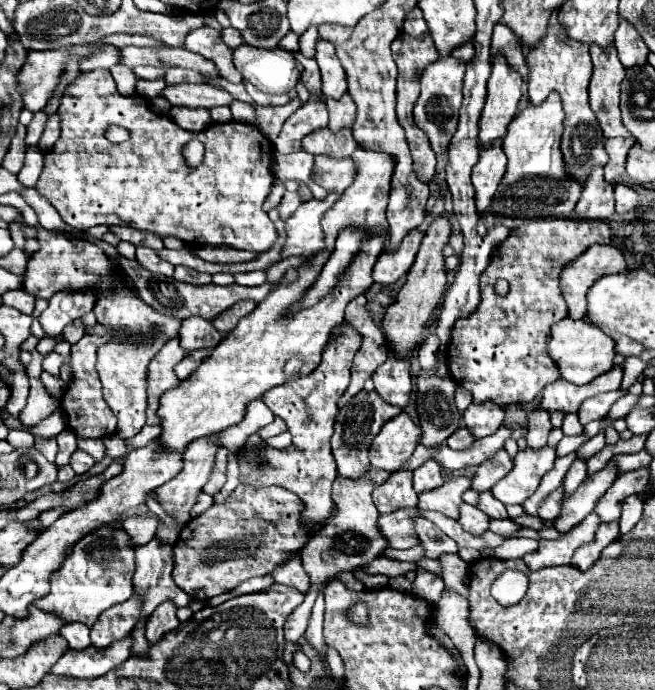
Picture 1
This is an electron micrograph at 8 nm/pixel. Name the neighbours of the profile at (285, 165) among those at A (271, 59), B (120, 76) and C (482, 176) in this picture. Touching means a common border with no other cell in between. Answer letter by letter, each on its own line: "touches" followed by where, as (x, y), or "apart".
A: apart
B: apart
C: apart

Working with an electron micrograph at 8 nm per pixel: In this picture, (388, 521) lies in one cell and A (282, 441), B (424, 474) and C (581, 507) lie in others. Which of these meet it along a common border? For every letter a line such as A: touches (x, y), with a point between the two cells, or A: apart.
A: apart
B: apart
C: apart

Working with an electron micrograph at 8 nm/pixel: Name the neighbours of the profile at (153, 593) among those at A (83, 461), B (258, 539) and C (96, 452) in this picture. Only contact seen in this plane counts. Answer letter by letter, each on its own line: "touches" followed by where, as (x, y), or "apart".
A: apart
B: touches (172, 576)
C: apart

